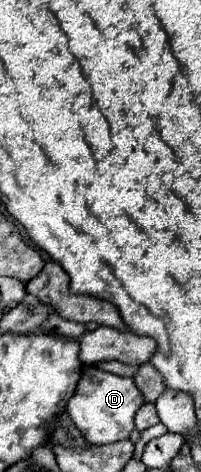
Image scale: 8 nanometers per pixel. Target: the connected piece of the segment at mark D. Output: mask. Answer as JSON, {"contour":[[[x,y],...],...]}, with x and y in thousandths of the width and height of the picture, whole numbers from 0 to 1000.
{"contour":[[[418,775],[378,831],[338,847],[338,873],[358,894],[418,915],[428,932],[498,945],[647,928],[647,915],[667,911],[667,877],[706,856],[716,843],[697,839],[697,826],[657,801],[507,788],[478,775]]]}

